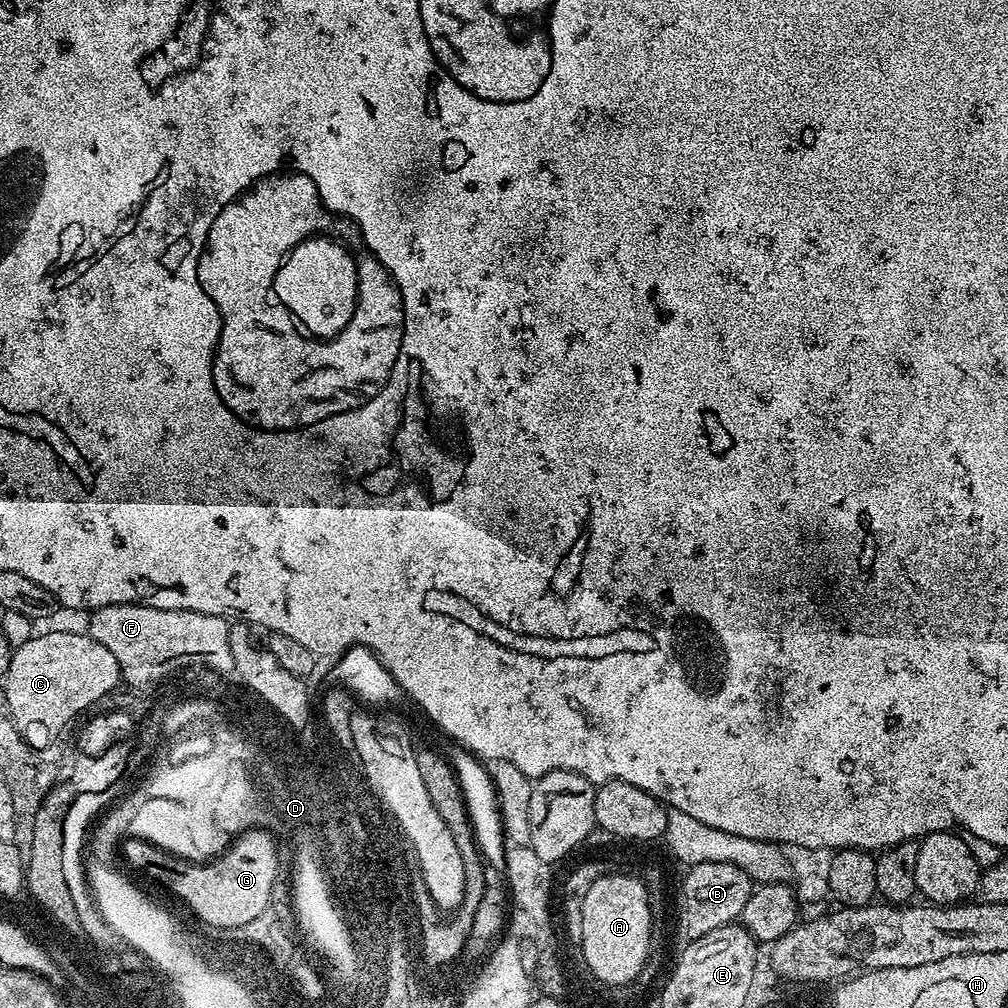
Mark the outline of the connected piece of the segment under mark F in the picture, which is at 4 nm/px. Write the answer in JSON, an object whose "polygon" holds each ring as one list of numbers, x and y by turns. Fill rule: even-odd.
{"polygon":[[115,604,97,608,89,616,92,617,88,620,88,628,86,627,87,635,92,636,94,642,102,642,102,646,106,646,106,650,110,650,110,654,114,654,122,678,130,678,130,652,146,652,146,648,166,648,170,652,196,650,196,642,200,642,200,640,196,640,196,636,198,638,206,636,206,640,210,640,216,636,216,630,222,632,222,623,216,622,214,614,202,614,194,610,158,610,141,604]]}

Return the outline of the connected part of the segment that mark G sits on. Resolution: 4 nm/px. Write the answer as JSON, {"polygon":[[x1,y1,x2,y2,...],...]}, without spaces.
{"polygon":[[263,828,244,830,223,854,207,862,197,862,176,856,149,840,128,838,123,841,122,856,138,871,169,888,192,911,189,913,195,919,210,926,235,930,262,914,270,902,272,875,280,863,275,843,273,833]]}

